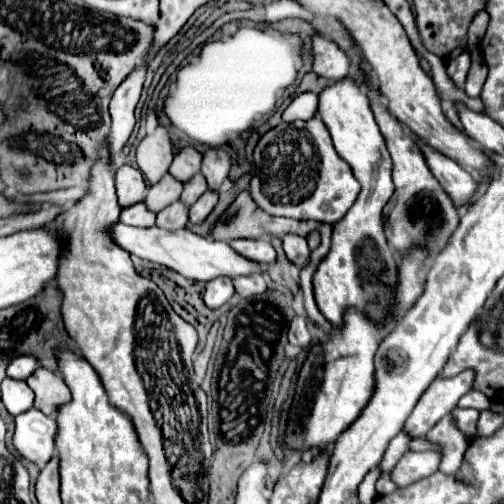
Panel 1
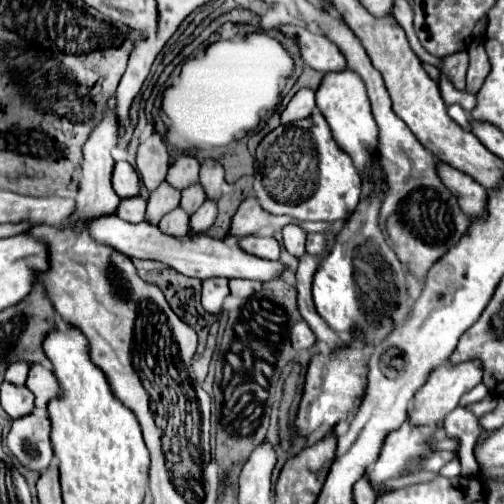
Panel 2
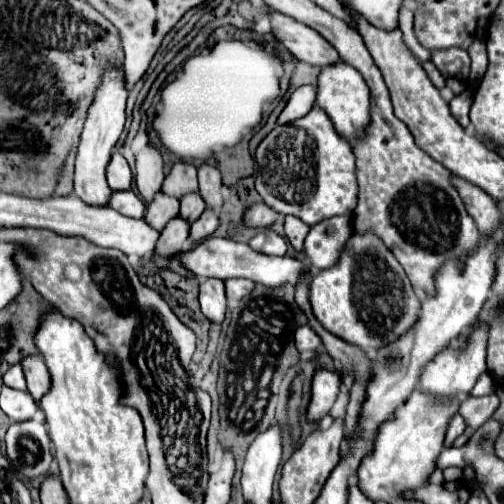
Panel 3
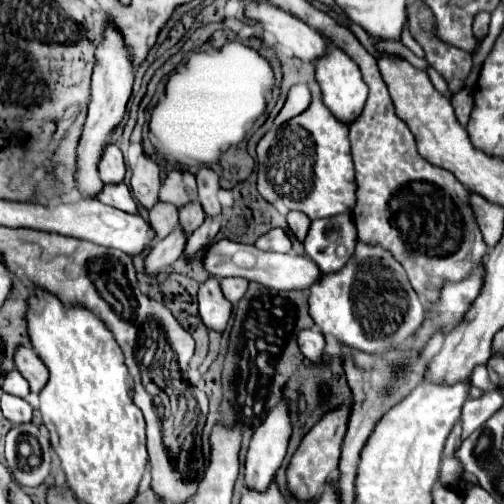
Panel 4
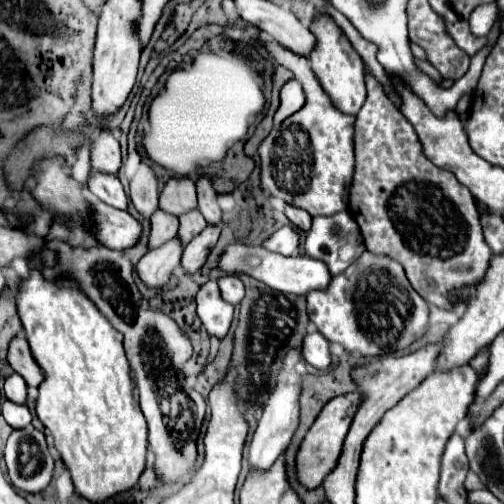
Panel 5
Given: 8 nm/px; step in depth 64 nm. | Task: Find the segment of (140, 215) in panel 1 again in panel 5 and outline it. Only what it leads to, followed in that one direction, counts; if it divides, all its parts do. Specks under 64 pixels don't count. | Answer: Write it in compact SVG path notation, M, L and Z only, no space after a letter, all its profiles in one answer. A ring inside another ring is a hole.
M92 170L92 176L88 178L88 188L92 194L96 194L102 202L114 206L114 208L128 208L128 198L124 192L124 186L120 184L118 176L108 176Z

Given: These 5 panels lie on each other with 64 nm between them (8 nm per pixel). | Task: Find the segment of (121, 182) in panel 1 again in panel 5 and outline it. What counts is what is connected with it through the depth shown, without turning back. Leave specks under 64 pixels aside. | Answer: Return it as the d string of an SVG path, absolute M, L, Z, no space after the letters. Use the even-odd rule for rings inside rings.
M102 130L98 136L90 140L90 160L92 168L102 174L118 174L120 170L120 144L118 140L108 132Z

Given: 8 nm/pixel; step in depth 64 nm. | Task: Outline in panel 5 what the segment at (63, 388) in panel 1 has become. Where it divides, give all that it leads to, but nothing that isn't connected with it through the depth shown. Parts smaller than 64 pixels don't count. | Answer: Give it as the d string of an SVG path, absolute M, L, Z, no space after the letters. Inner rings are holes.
M16 336L12 340L10 352L8 352L8 362L28 382L28 386L38 388L38 384L44 380L44 372L36 364L36 360L34 360L34 356L30 352L30 346L28 346L24 336Z

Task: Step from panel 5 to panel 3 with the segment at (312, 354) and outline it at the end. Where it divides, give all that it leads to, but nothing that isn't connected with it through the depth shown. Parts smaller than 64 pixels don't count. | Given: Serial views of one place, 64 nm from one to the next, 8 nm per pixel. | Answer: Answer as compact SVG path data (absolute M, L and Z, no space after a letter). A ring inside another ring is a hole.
M300 326L294 332L294 342L296 342L298 352L306 352L306 350L308 352L316 352L322 340L320 340L320 336L310 326Z

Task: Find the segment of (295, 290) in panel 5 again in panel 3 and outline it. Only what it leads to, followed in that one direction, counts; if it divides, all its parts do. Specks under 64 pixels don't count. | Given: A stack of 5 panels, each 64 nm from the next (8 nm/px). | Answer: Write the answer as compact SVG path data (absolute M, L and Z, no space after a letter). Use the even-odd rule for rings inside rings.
M210 236L204 242L194 244L186 252L178 252L176 258L180 260L182 268L186 268L188 272L192 272L198 278L210 278L210 276L222 278L222 280L248 278L248 280L252 280L256 284L264 284L264 286L270 286L270 288L294 282L296 276L306 270L306 266L302 262L294 260L294 258L288 258L288 256L266 256L266 254L254 252L248 244L240 244L240 242L234 242L234 240L216 238L216 236Z

